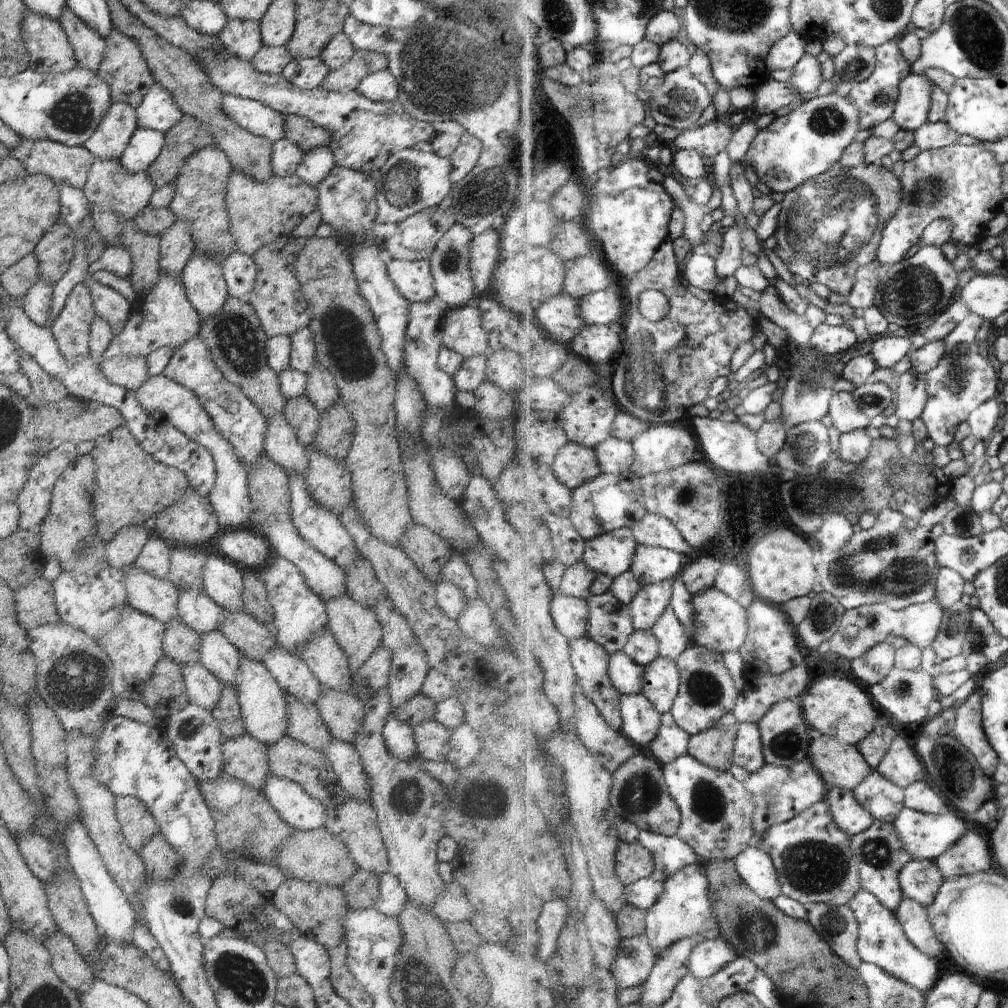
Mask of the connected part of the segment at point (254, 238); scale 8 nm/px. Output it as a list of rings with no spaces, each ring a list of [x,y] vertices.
[[[233,168],[224,201],[229,217],[229,232],[236,250],[252,257],[260,248],[294,233],[317,210],[318,194],[316,189],[305,184],[297,175],[278,177],[274,174],[268,181],[258,181]]]

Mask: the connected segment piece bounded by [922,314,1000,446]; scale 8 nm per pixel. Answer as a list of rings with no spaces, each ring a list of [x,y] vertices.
[[[970,314],[962,324],[948,339],[948,354],[944,356],[942,364],[930,372],[930,402],[926,406],[926,412],[922,420],[932,432],[932,438],[938,444],[950,446],[956,436],[956,428],[970,418],[970,414],[986,404],[990,398],[998,394],[998,382],[1000,376],[996,368],[980,354],[980,342],[978,342],[978,332],[984,324],[984,318],[978,314]]]

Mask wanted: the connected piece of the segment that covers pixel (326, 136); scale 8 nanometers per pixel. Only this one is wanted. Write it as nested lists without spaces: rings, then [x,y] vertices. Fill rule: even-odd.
[[[285,116],[285,139],[296,144],[304,153],[317,147],[328,147],[332,136],[328,130],[314,125],[308,118]]]

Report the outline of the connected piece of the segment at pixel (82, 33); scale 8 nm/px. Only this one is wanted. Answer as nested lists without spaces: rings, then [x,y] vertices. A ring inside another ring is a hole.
[[[67,4],[61,12],[59,26],[75,53],[77,66],[97,72],[107,52],[104,38],[78,18]]]

